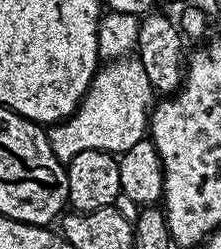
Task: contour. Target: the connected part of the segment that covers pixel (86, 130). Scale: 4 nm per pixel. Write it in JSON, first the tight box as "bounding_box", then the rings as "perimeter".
{"bounding_box":[65,57,153,155],"perimeter":[[[124,57],[104,62],[91,78],[91,85],[87,89],[79,107],[66,120],[65,126],[71,131],[83,131],[82,150],[103,151],[120,155],[128,151],[130,146],[146,136],[149,129],[149,110],[153,105],[153,88],[141,61],[137,57]]]}

